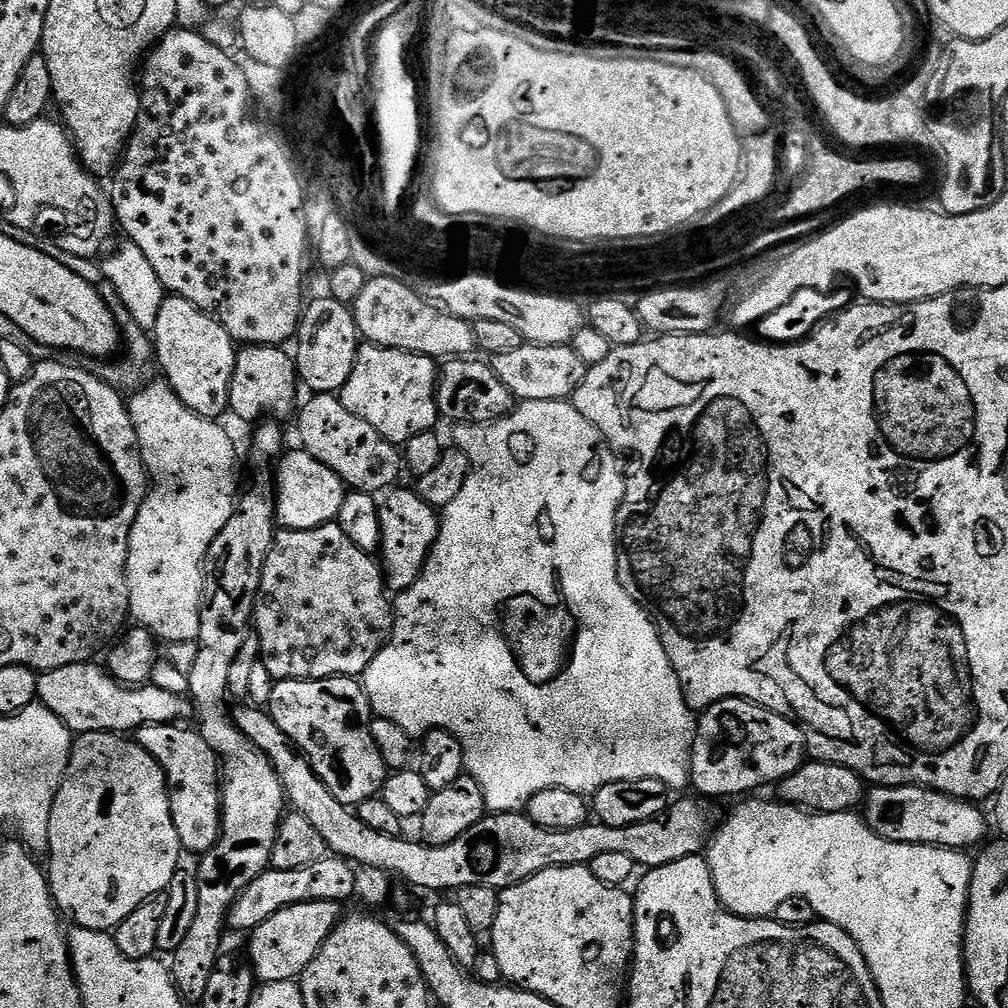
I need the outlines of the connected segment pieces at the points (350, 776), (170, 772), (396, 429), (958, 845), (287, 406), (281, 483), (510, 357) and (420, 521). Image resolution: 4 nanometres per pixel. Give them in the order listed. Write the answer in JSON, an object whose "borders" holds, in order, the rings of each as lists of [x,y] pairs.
{"borders":[[[[331,676],[321,680],[277,680],[266,710],[308,757],[318,778],[326,782],[338,802],[358,806],[366,798],[381,795],[390,768],[371,733],[374,713],[359,679]]],[[[173,722],[171,724],[147,724],[141,728],[136,729],[134,733],[134,739],[137,744],[141,744],[145,750],[148,751],[155,760],[162,766],[164,771],[164,777],[168,780],[168,797],[170,798],[170,814],[174,818],[174,830],[178,830],[178,838],[180,839],[180,847],[185,853],[196,852],[195,854],[203,854],[210,851],[214,845],[216,845],[216,840],[220,837],[220,813],[222,811],[222,769],[220,766],[220,761],[216,759],[214,750],[210,750],[210,746],[206,746],[206,738],[200,736],[199,731],[193,730],[192,732],[188,728],[179,728],[181,725],[179,723]]],[[[361,343],[354,370],[338,395],[342,406],[362,422],[370,422],[382,438],[402,446],[414,434],[433,431],[437,426],[436,382],[438,364],[433,357],[377,344]]],[[[918,784],[906,786],[872,786],[867,789],[862,815],[868,825],[884,840],[899,844],[933,844],[935,848],[969,850],[988,832],[988,824],[971,800],[947,796]]],[[[253,344],[241,347],[237,351],[228,403],[231,415],[236,415],[240,420],[260,422],[265,418],[288,416],[292,412],[292,407],[294,412],[297,407],[296,388],[298,389],[296,362],[284,351],[283,347],[270,344]]],[[[297,450],[285,451],[278,461],[280,476],[275,477],[274,484],[278,489],[276,519],[284,530],[314,530],[323,524],[331,524],[342,510],[342,502],[346,495],[346,485],[330,466],[322,466],[318,458],[309,452]]],[[[521,342],[518,350],[510,350],[506,354],[491,357],[492,369],[502,378],[506,388],[512,392],[517,401],[533,400],[546,402],[547,400],[568,400],[588,373],[589,365],[578,358],[573,348],[566,344],[546,346],[545,344],[529,344]]],[[[399,488],[389,491],[380,504],[382,538],[378,553],[382,561],[384,583],[396,594],[404,592],[410,586],[414,586],[414,582],[418,582],[440,529],[440,516],[437,509],[431,508],[422,499],[419,491],[412,489],[411,492],[408,488]]]]}

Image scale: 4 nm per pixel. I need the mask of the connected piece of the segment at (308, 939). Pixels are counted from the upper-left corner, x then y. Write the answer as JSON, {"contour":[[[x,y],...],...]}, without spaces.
{"contour":[[[315,900],[302,902],[294,906],[286,906],[278,910],[278,914],[270,914],[262,926],[258,926],[247,937],[246,955],[252,961],[252,969],[256,972],[257,981],[261,985],[274,982],[296,980],[314,962],[318,950],[326,942],[326,938],[336,929],[342,919],[341,901]]]}

